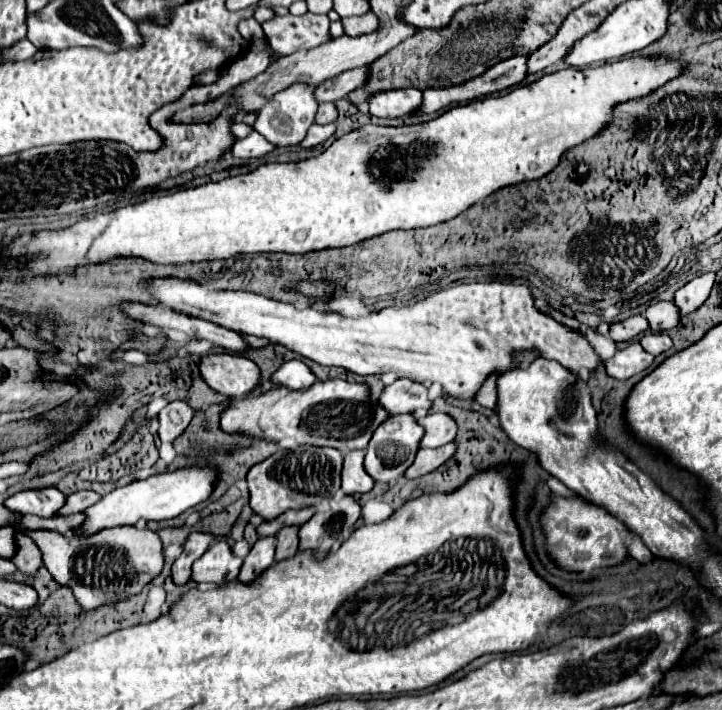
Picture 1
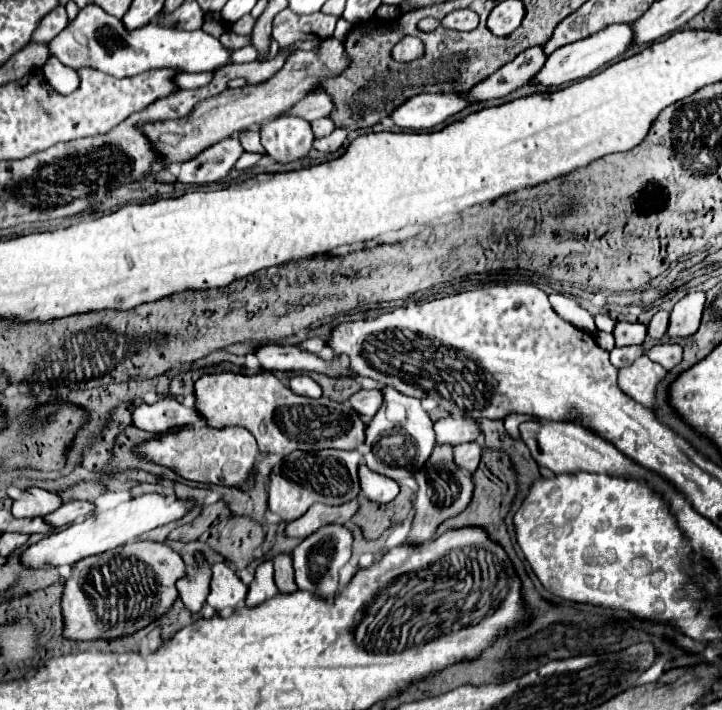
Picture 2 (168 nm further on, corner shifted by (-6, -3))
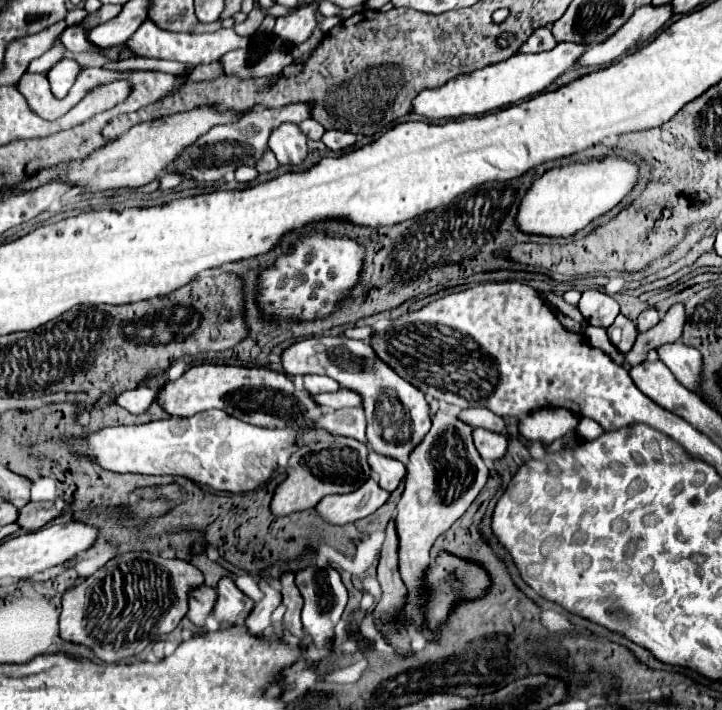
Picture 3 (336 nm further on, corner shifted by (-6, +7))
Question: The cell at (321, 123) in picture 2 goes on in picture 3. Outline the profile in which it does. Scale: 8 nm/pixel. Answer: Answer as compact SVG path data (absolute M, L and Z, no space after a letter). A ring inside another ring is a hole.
M313 118L303 120L303 122L299 124L299 128L301 128L301 132L303 132L309 140L321 140L321 136L323 136L323 132L325 132L325 128L323 128L317 120L313 120Z

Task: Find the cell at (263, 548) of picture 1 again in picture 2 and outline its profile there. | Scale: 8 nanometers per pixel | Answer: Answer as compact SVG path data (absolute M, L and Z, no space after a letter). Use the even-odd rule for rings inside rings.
M263 560L257 568L255 568L255 576L253 582L249 584L249 592L247 592L247 606L257 606L259 602L269 600L271 596L275 596L279 590L275 586L273 580L273 562L271 560Z

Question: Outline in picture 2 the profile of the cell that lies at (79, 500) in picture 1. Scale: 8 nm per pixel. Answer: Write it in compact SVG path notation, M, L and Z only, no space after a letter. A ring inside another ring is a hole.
M73 500L63 504L59 510L47 514L45 522L49 522L53 528L63 528L67 524L73 524L77 520L87 518L89 514L95 512L95 504L93 502L83 502L83 500Z

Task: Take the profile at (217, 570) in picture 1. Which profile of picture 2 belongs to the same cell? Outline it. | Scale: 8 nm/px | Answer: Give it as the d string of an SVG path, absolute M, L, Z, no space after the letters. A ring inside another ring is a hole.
M219 562L211 566L211 584L207 604L211 604L221 616L231 614L239 604L243 604L247 594L247 584L227 566L227 562Z

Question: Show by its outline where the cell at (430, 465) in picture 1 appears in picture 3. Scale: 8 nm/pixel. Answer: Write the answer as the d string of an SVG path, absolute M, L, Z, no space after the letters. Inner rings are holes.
M475 428L473 440L475 440L475 448L479 450L483 460L503 458L507 452L507 444L509 444L505 434L497 434L497 432L483 430L483 428Z

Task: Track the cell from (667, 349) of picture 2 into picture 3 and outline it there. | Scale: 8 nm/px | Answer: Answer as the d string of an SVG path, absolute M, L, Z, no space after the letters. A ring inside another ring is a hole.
M675 342L659 348L659 358L687 390L701 396L701 386L699 386L703 372L701 352L681 342Z

